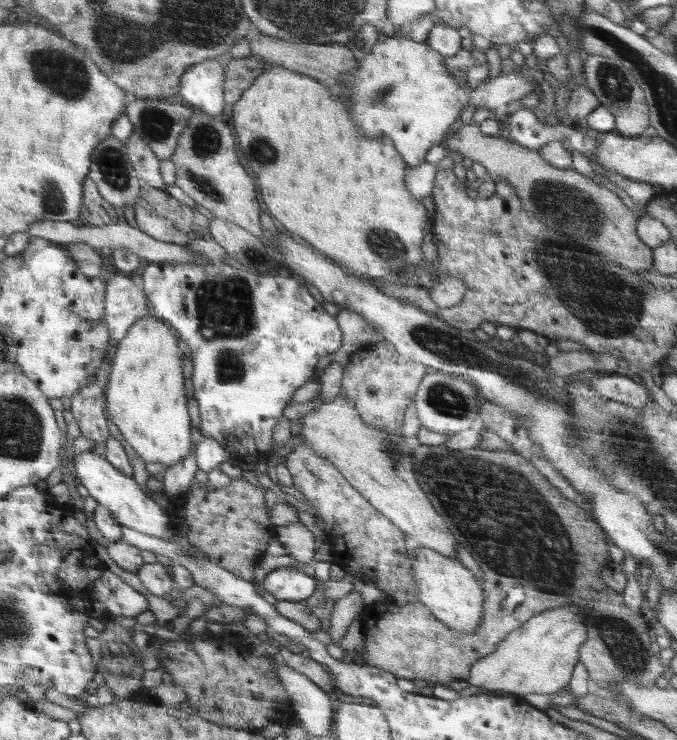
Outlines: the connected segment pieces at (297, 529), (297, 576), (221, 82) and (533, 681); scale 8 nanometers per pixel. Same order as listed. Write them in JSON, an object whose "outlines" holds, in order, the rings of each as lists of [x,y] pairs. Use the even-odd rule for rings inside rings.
{"outlines":[[[[299,521],[288,527],[278,528],[277,539],[286,549],[290,558],[294,558],[302,564],[308,564],[314,556],[314,538],[312,532],[308,532],[304,525]]],[[[295,567],[272,570],[264,578],[265,592],[270,592],[277,601],[305,602],[315,591],[316,579]]],[[[221,58],[192,67],[182,78],[183,88],[179,99],[204,113],[223,117],[226,106],[225,67],[225,61]]],[[[564,606],[537,614],[500,643],[494,653],[476,661],[472,665],[471,675],[468,675],[467,682],[470,686],[488,690],[493,694],[502,692],[507,696],[552,694],[561,691],[572,678],[574,666],[580,658],[579,649],[587,641],[587,630],[588,628],[584,626],[584,612],[580,610],[580,606]]]]}

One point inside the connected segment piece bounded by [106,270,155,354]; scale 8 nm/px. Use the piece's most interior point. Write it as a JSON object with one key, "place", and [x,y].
{"place":[127,302]}

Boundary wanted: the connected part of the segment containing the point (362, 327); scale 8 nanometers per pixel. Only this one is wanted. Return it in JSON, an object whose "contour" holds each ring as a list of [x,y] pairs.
{"contour":[[[341,310],[337,318],[344,334],[343,344],[331,354],[333,362],[346,365],[348,358],[354,354],[356,348],[362,348],[364,344],[372,344],[384,340],[380,332],[376,332],[358,312],[354,310]]]}

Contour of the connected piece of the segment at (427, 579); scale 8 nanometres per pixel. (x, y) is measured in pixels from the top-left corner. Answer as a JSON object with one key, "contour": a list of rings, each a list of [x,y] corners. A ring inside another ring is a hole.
{"contour":[[[418,547],[414,552],[416,565],[413,567],[413,576],[418,583],[418,594],[412,596],[410,592],[398,590],[388,598],[398,606],[404,606],[410,602],[420,601],[431,610],[440,622],[446,623],[452,630],[461,634],[474,635],[482,618],[484,617],[484,597],[482,588],[478,586],[476,578],[470,570],[466,570],[459,560],[440,554],[439,551]]]}

